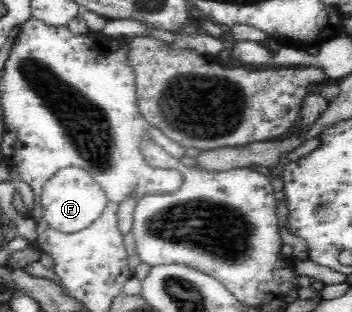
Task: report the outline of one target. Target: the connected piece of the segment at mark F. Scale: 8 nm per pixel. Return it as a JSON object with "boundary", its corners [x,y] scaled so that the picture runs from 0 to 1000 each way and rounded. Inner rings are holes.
{"boundary":[[[176,538],[148,574],[131,583],[116,615],[122,702],[142,721],[142,731],[173,747],[219,747],[244,731],[290,686],[301,657],[301,619],[250,561],[250,548],[239,548],[239,538]]]}

